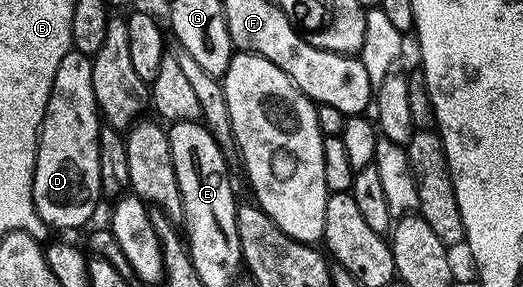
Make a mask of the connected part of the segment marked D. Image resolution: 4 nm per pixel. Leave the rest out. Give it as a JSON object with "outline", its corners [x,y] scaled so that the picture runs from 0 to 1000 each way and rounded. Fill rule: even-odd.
{"outline":[[[143,178],[119,192],[119,220],[111,220],[103,303],[88,359],[84,422],[76,436],[61,627],[65,721],[84,780],[101,801],[145,798],[184,742],[184,711],[195,697],[187,610],[187,470],[193,446],[195,411],[180,345],[174,199]]]}

